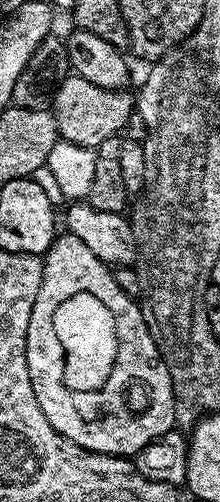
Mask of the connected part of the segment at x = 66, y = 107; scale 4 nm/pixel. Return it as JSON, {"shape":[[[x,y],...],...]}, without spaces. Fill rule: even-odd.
{"shape":[[[67,75],[54,92],[52,112],[61,140],[97,150],[104,139],[118,137],[121,129],[129,123],[130,116],[135,116],[136,97],[130,91],[96,87],[96,83],[88,83],[88,79]]]}

